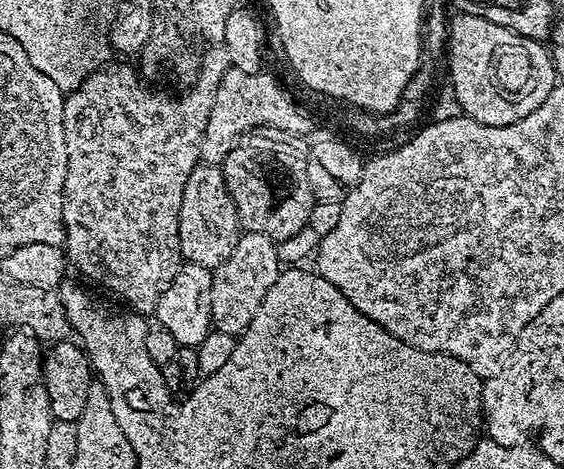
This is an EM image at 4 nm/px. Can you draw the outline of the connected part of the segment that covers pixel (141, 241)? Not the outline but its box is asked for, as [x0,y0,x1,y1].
[63,44,229,314]

